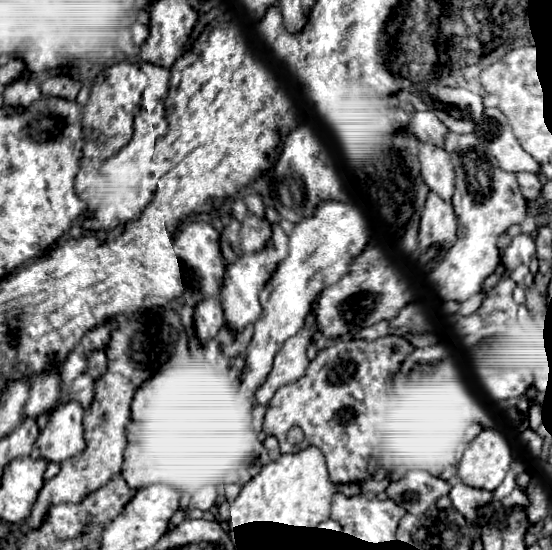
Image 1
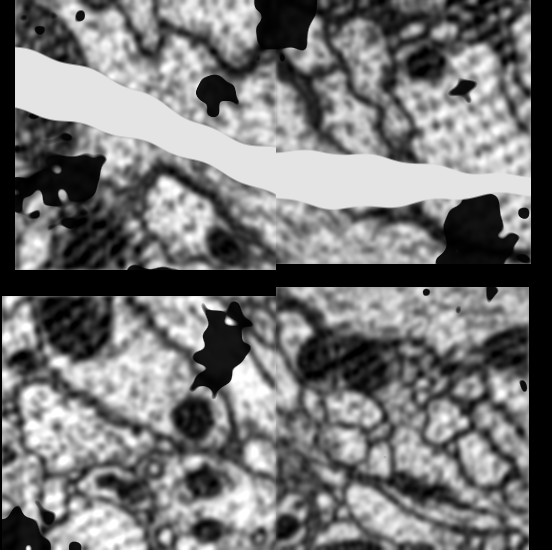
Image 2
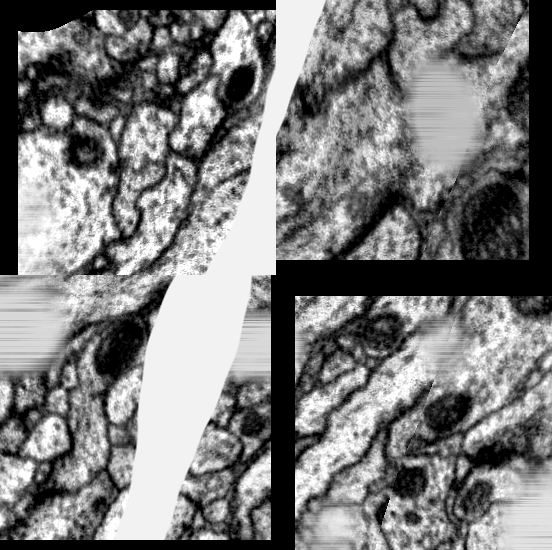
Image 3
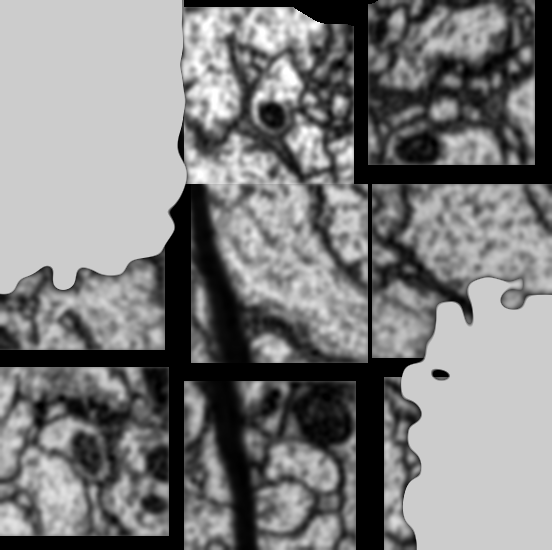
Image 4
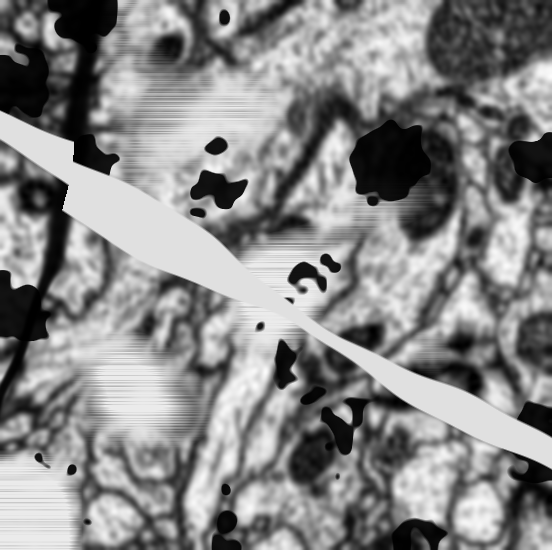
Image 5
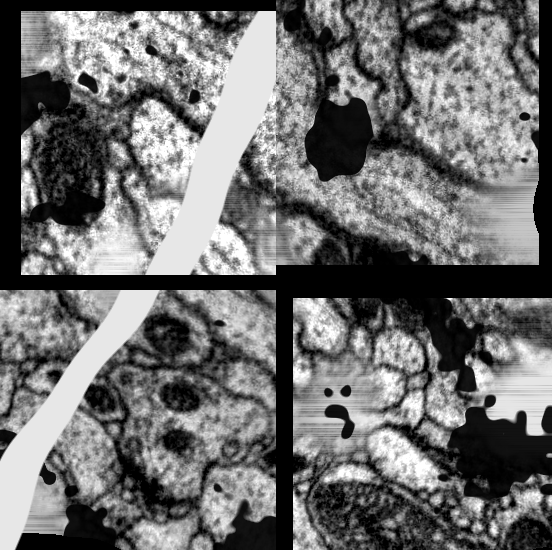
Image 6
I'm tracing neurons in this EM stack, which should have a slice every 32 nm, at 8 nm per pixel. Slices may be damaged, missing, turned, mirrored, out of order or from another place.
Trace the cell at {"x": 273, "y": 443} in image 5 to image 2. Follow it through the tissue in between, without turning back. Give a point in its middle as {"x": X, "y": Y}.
{"x": 259, "y": 456}

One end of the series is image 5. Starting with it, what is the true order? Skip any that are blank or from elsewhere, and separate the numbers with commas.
5, 3, 4, 1, 6, 2

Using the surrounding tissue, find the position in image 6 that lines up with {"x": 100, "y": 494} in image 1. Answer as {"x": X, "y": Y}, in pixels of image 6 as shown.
{"x": 440, "y": 429}

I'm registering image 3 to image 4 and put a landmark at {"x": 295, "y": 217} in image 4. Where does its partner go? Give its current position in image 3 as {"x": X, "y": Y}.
{"x": 214, "y": 217}

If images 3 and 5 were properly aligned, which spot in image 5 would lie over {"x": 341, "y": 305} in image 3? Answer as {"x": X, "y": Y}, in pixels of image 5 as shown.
{"x": 253, "y": 194}

